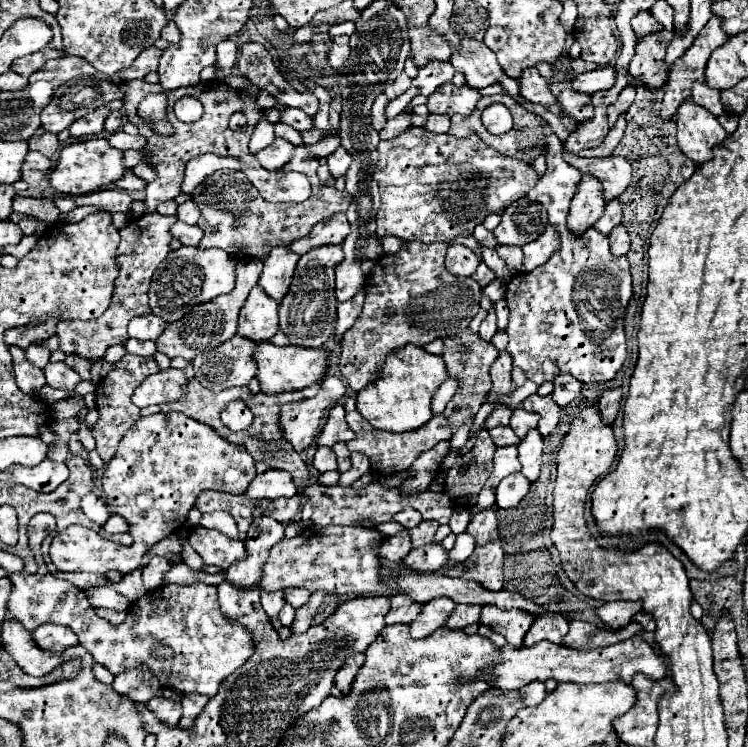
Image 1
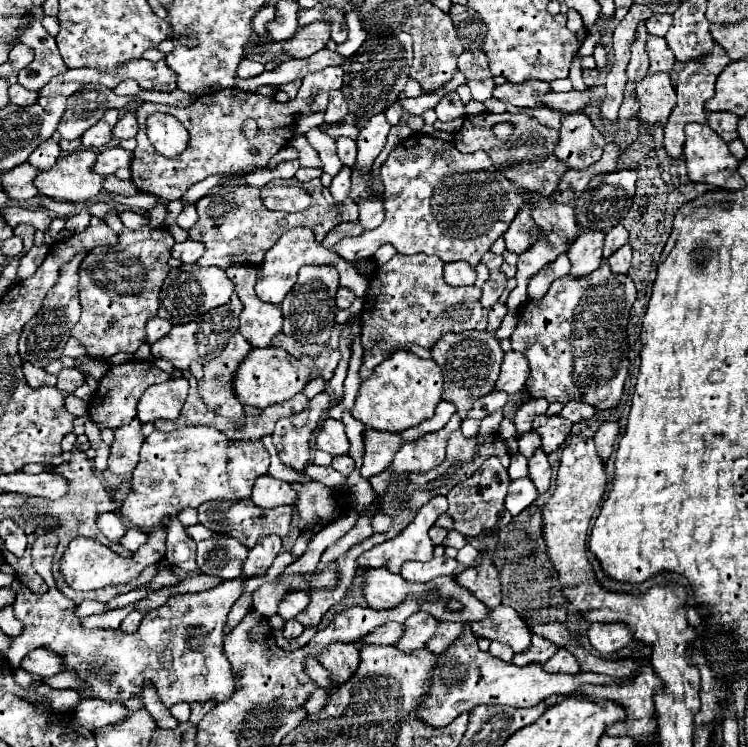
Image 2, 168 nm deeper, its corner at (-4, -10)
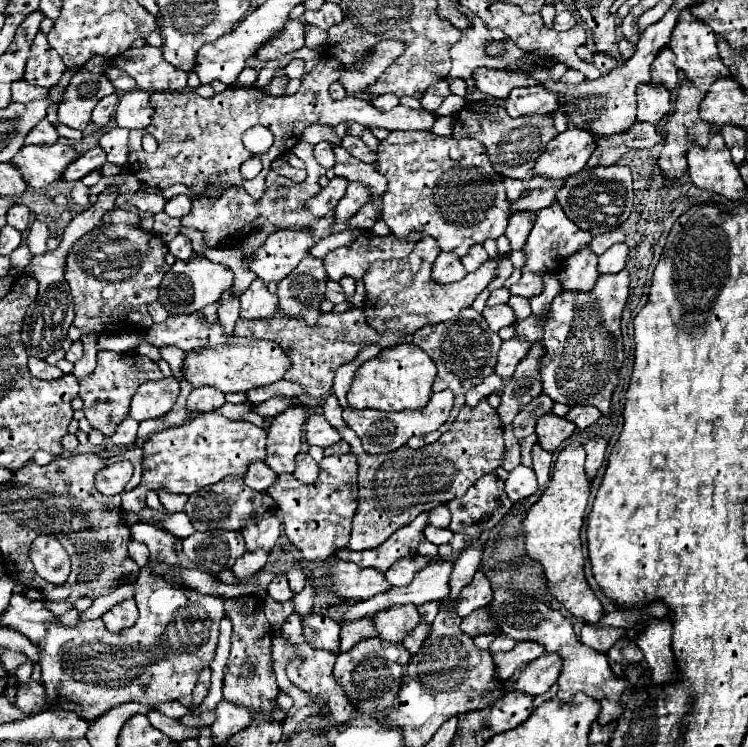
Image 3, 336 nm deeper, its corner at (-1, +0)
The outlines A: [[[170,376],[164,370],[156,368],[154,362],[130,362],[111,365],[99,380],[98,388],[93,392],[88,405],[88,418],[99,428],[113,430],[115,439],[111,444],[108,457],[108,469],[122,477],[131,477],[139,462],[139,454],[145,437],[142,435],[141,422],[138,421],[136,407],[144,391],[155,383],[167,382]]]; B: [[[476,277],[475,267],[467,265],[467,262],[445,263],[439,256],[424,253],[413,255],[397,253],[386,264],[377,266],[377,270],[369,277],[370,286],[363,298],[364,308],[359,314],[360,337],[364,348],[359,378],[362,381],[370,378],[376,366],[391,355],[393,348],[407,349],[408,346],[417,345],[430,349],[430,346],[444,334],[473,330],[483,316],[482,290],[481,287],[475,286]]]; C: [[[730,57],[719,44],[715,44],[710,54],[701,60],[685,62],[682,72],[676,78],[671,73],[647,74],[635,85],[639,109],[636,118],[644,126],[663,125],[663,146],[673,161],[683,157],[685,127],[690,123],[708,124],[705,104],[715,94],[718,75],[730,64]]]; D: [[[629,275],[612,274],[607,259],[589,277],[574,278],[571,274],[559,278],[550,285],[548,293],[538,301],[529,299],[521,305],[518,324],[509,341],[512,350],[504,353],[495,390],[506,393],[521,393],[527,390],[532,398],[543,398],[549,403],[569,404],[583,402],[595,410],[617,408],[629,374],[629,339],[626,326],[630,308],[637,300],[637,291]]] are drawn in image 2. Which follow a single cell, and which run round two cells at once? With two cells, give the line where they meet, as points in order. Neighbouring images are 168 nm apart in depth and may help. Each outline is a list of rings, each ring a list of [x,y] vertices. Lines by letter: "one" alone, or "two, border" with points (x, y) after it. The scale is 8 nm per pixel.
A: one
B: two, border (445, 263), (442, 267), (442, 276), (447, 283), (455, 286), (474, 285)
C: two, border (674, 78), (676, 102), (663, 125)
D: two, border (512, 350), (521, 352), (527, 360), (528, 375), (524, 383), (525, 389)

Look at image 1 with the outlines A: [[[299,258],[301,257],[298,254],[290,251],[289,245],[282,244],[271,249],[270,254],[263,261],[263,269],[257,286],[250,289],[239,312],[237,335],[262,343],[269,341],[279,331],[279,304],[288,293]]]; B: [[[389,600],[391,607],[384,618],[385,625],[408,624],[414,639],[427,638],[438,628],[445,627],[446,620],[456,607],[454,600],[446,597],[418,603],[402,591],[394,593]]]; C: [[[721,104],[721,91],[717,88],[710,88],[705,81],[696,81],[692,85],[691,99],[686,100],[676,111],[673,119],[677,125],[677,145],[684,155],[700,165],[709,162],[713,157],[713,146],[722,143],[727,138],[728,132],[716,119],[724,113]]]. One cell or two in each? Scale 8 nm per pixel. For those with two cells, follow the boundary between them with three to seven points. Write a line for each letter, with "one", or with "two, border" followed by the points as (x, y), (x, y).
A: two, border (257, 285), (268, 294), (278, 305)
B: two, border (424, 603), (420, 613), (408, 624)
C: two, border (690, 99), (702, 105), (716, 116)

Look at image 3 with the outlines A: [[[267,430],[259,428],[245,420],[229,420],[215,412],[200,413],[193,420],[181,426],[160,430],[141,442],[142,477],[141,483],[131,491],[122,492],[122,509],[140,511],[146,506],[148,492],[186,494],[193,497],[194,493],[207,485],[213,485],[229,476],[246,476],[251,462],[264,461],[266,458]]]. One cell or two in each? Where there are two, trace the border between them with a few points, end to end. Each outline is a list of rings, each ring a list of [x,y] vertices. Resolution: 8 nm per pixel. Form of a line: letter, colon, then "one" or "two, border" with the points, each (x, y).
A: one

